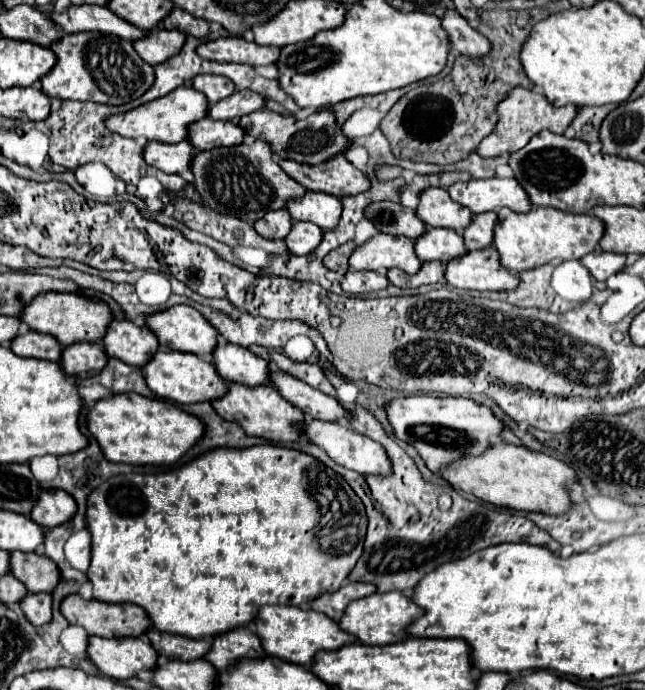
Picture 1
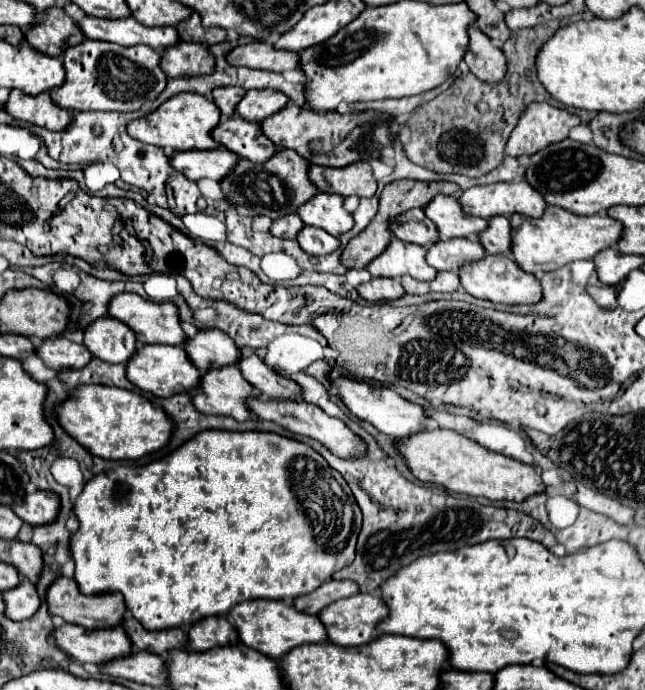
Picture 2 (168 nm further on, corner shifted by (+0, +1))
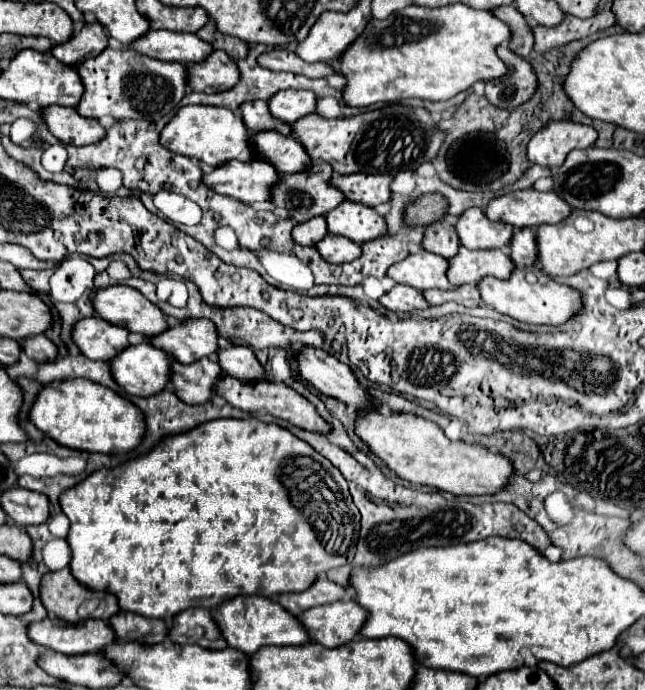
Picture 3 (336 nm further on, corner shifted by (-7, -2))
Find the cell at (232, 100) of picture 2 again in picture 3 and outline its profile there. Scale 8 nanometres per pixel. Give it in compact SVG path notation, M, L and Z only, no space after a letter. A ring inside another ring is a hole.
M256 100L256 102L246 102L240 106L242 110L242 118L244 124L250 132L264 132L264 130L276 130L280 134L290 136L292 134L292 126L274 118L268 110L268 104L264 100Z

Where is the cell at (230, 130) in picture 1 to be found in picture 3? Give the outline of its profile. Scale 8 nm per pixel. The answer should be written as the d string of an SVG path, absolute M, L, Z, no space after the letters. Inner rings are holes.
M258 132L252 142L262 160L270 162L280 174L294 174L312 166L308 152L292 136L278 132Z

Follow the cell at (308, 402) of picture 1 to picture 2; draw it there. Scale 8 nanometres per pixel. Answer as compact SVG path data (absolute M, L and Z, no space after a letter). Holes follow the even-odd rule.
M243 355L239 361L239 369L245 379L261 391L265 399L279 399L279 401L299 401L303 387L293 379L279 375L275 369L267 367L263 359L253 355Z

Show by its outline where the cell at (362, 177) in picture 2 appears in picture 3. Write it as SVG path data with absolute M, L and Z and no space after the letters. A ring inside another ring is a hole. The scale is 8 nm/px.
M334 174L332 178L332 184L340 188L348 200L372 208L390 200L390 182L392 176L388 174Z

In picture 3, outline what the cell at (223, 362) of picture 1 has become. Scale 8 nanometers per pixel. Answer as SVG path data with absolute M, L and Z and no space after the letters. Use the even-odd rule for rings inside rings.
M186 318L150 342L182 364L192 364L202 356L214 356L218 350L216 326L208 318Z

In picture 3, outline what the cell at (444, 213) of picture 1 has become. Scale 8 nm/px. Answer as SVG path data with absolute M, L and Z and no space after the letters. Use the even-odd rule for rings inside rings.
M468 208L456 222L462 246L468 250L504 248L512 240L514 228L504 222L492 222L480 208Z

